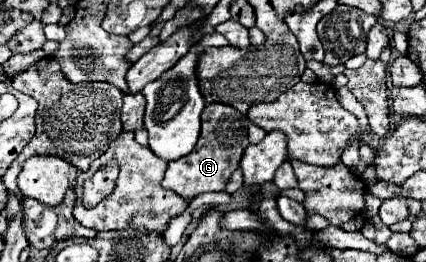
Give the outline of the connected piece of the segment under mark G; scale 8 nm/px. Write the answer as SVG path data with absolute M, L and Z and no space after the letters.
M213 103L203 109L201 121L203 121L203 127L201 127L201 137L197 141L197 149L193 149L189 157L181 157L181 161L171 161L161 181L165 189L173 189L185 201L191 201L193 197L207 191L221 191L229 181L231 173L239 167L241 155L247 147L249 121L245 115L237 113L237 109L229 105Z

